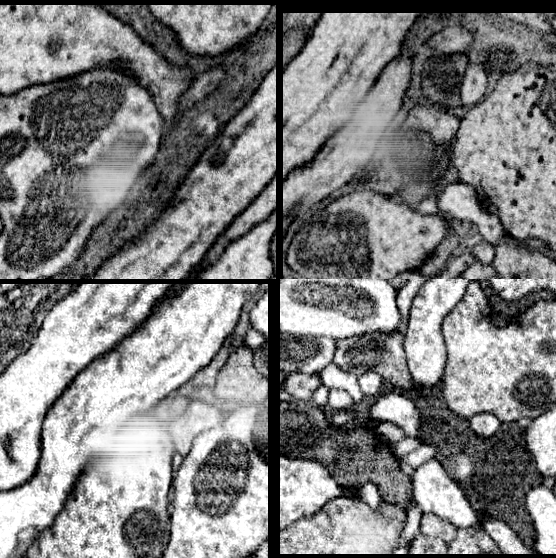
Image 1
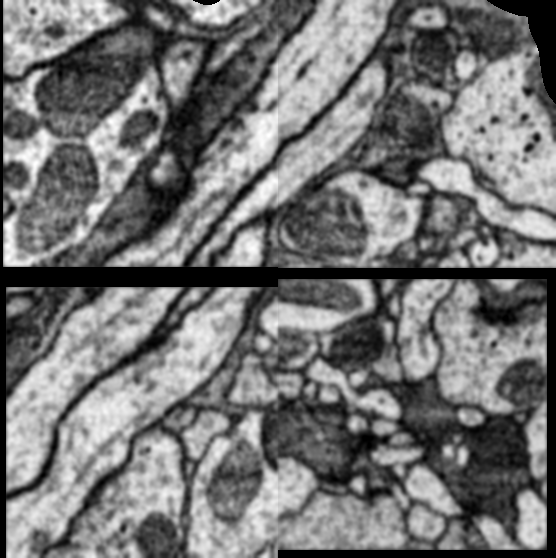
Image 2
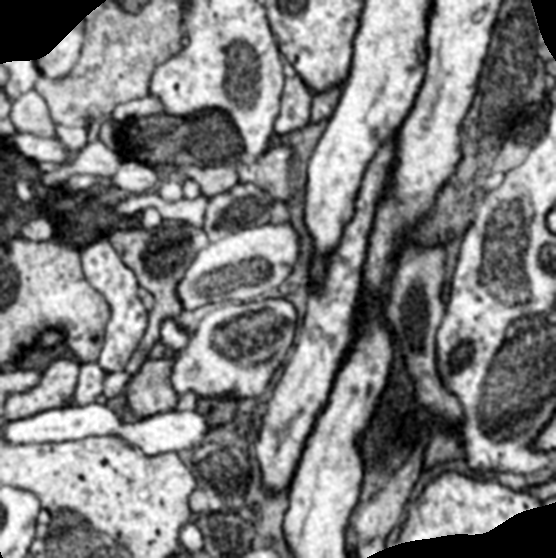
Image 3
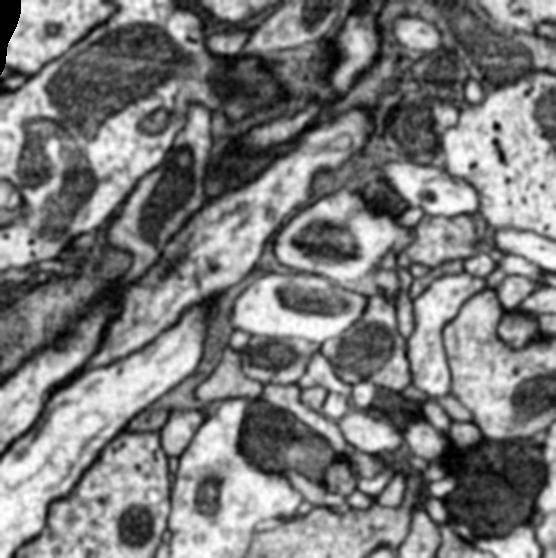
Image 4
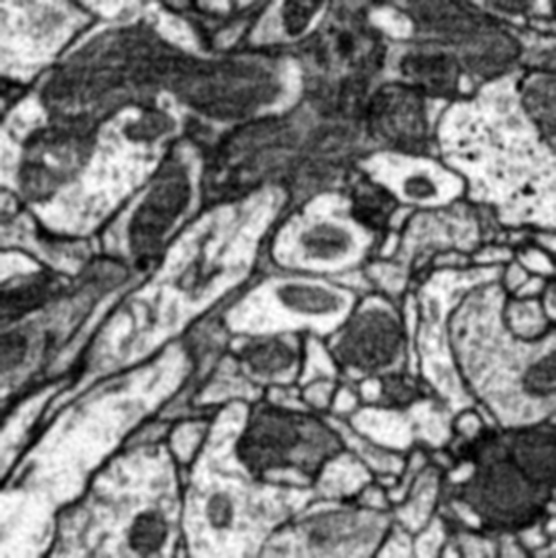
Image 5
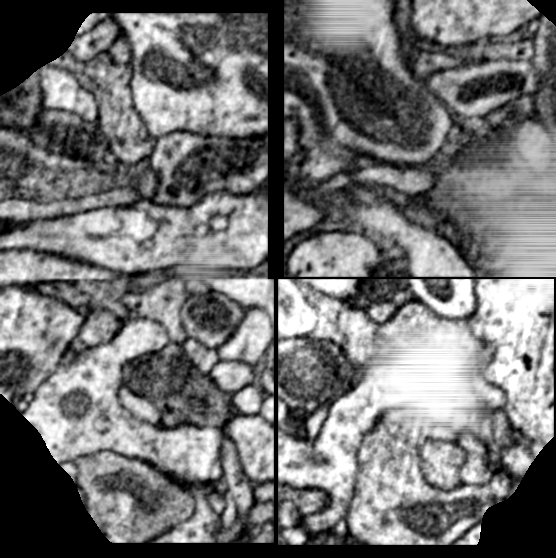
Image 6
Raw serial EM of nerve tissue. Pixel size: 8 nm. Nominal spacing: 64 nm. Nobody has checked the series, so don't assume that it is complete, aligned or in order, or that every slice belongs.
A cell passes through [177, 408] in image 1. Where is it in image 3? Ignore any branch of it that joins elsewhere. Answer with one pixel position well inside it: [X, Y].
[322, 104]

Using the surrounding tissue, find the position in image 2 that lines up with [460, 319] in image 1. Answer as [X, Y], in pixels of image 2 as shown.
[448, 314]

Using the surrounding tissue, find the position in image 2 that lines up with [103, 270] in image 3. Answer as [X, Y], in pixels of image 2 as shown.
[424, 350]

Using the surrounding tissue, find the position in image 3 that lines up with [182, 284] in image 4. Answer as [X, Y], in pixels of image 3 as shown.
[361, 230]

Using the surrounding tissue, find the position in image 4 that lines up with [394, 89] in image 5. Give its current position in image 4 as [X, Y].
[404, 95]

